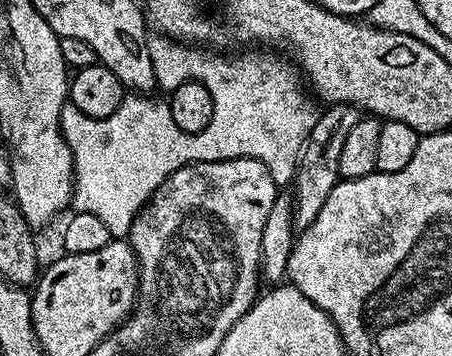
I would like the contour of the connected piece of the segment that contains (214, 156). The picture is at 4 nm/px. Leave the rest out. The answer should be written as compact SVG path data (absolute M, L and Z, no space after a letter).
M163 35L151 36L148 46L151 63L190 63L190 75L198 75L197 81L211 95L210 123L202 131L188 137L192 165L254 158L266 165L277 186L284 187L295 178L302 151L320 111L293 66L291 68L286 62L270 55L221 55L170 40Z

